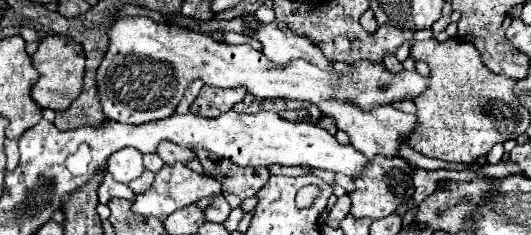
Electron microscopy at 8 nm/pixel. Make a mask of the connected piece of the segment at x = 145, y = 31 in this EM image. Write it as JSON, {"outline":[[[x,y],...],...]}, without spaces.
{"outline":[[[125,16],[119,18],[111,28],[109,28],[109,50],[99,66],[97,72],[97,86],[99,86],[99,98],[103,104],[103,114],[109,120],[119,120],[125,124],[145,124],[151,120],[161,120],[167,118],[175,112],[179,100],[183,98],[185,88],[193,80],[203,80],[209,86],[219,86],[219,88],[233,88],[233,86],[245,86],[253,96],[261,100],[275,100],[275,98],[285,98],[285,100],[307,100],[311,104],[319,104],[323,100],[343,100],[359,106],[361,110],[371,110],[377,106],[389,106],[393,102],[401,100],[415,100],[427,90],[429,76],[421,76],[419,72],[389,72],[383,62],[375,64],[371,60],[359,60],[359,64],[351,64],[345,72],[337,70],[321,70],[315,64],[309,64],[305,60],[291,60],[291,64],[277,66],[267,60],[261,52],[253,50],[251,46],[229,46],[229,44],[219,44],[211,36],[193,32],[187,28],[181,28],[177,24],[163,24],[155,22],[147,16]]]}

